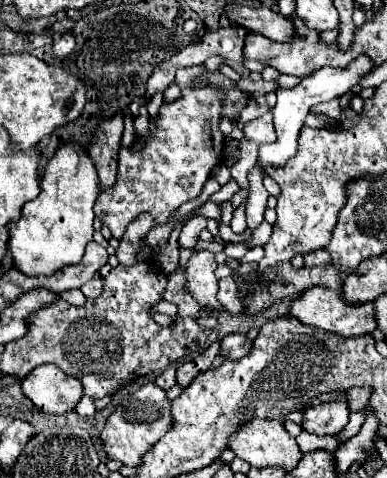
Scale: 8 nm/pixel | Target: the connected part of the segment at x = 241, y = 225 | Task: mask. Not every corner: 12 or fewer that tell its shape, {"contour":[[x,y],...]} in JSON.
{"contour":[[246,202],[233,213],[230,227],[236,234],[247,228]]}

